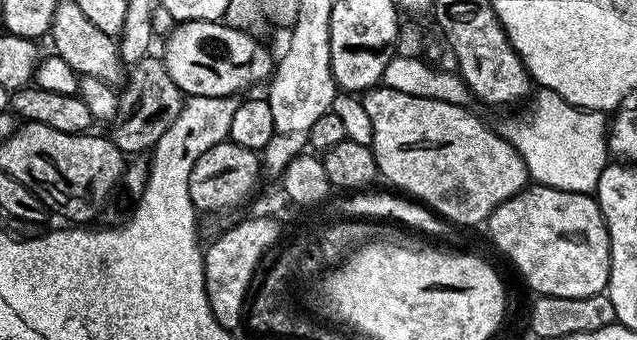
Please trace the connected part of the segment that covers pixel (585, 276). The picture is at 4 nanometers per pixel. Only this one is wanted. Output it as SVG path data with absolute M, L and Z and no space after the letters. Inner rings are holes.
M527 185L490 214L489 227L495 245L514 262L534 293L588 297L605 292L610 276L610 238L593 194Z

